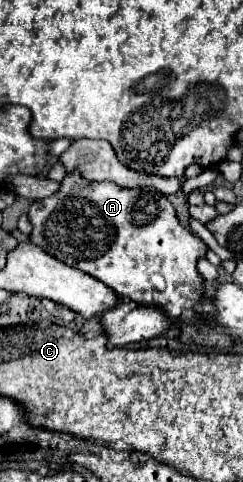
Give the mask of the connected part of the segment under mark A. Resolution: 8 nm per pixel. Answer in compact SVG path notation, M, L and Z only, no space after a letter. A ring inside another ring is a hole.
M71 171L61 181L57 193L31 205L29 221L33 223L31 243L43 247L59 261L103 281L119 297L141 305L161 305L173 319L179 319L185 309L201 301L203 279L197 271L197 259L205 255L207 245L179 223L173 205L157 189L125 189L107 181L87 181L79 171Z

